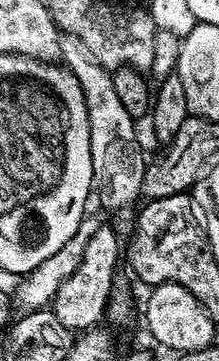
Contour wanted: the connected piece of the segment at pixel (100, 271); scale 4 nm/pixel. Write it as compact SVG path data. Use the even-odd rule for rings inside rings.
M102 225L83 252L83 259L65 283L51 299L51 310L57 314L59 321L67 325L74 333L82 333L98 326L106 318L109 297L113 293L115 280L113 274L117 271L117 258L121 255L121 243L109 225Z

